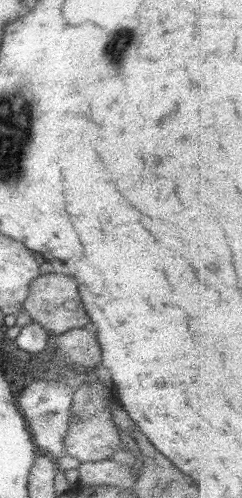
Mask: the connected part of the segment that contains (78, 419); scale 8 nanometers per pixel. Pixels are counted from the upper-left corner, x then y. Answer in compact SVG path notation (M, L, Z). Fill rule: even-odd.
M94 380L80 384L73 394L70 408L70 428L64 436L66 454L76 457L81 463L108 460L112 454L124 448L118 427L112 419L111 405L115 401L113 381Z

